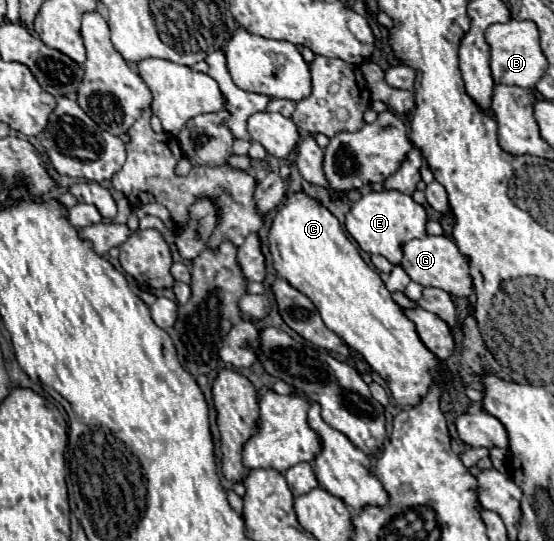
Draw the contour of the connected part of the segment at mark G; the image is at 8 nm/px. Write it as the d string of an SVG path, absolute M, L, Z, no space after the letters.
M424 236L418 240L410 240L402 248L404 258L400 266L404 272L422 286L436 286L446 290L450 296L468 296L472 292L472 278L468 272L468 262L460 254L458 246L446 236Z

